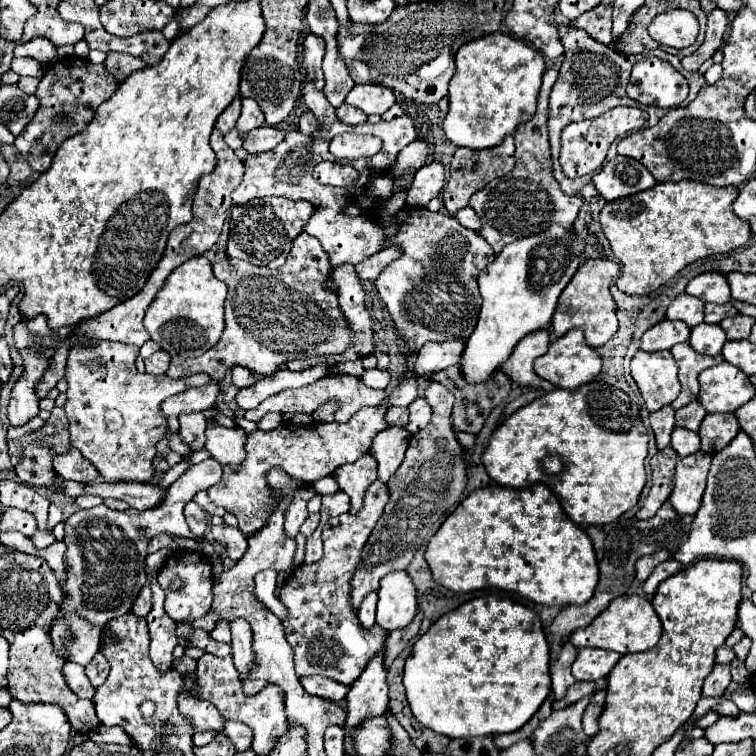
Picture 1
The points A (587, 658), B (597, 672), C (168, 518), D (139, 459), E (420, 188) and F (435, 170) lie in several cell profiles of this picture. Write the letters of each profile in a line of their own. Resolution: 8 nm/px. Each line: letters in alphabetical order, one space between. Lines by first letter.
A B
C
D
E F

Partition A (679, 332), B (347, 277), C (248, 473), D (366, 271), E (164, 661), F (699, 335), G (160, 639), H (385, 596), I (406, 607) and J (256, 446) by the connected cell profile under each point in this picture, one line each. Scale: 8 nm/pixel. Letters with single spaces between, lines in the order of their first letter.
A
B
C J
D
E G
F
H I

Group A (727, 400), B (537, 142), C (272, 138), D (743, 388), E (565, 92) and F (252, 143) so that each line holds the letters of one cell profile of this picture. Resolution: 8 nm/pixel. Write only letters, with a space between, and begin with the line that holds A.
A D
B
C F
E

